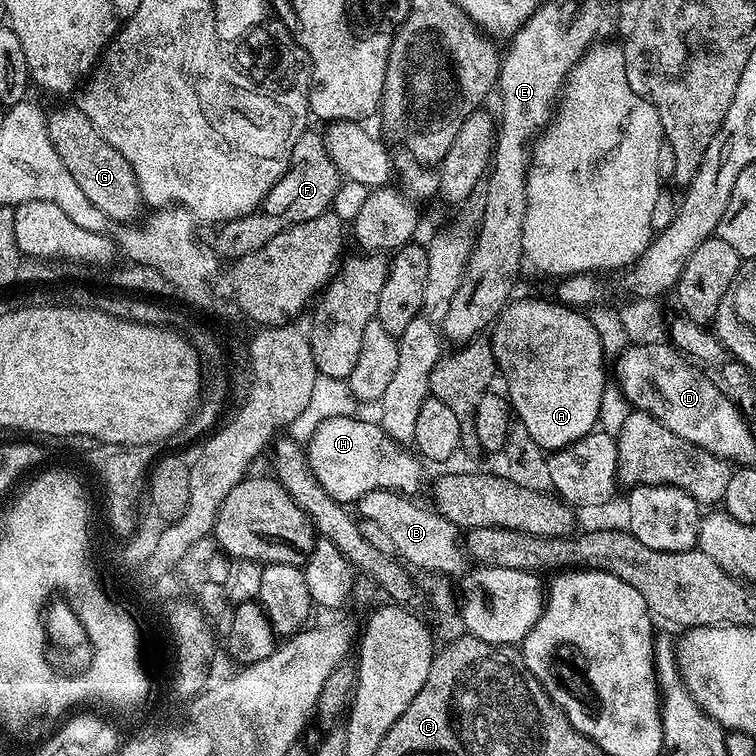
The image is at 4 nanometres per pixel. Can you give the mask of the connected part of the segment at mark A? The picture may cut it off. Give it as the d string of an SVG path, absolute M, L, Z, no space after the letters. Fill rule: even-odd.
M513 298L505 304L490 328L492 353L499 375L502 380L504 376L504 384L508 387L508 403L512 405L519 424L526 426L526 434L530 434L534 442L538 442L538 446L545 450L564 448L575 440L581 440L597 427L606 387L606 353L598 330L591 324L590 316L579 307L552 302Z

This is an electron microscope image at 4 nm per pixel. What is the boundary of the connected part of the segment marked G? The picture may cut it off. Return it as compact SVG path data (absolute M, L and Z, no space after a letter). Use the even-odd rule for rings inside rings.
M79 106L72 108L56 108L47 113L48 133L54 150L58 150L58 158L70 170L70 178L78 182L78 190L102 210L102 214L109 221L124 220L120 222L132 222L142 209L142 197L140 187L134 178L134 172L130 170L130 164L106 138L86 118L86 114Z

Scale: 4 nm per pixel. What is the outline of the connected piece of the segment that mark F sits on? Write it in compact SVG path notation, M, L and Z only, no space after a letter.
M306 130L298 138L298 142L294 142L292 163L289 164L284 177L268 194L266 201L268 212L264 212L265 210L248 212L244 216L224 221L215 229L216 252L220 256L225 256L228 262L242 259L246 254L266 246L270 238L291 228L292 225L301 224L310 218L318 218L318 214L331 209L332 199L340 189L342 177L328 157L328 151L324 148L323 135L319 131L317 133L312 131Z

